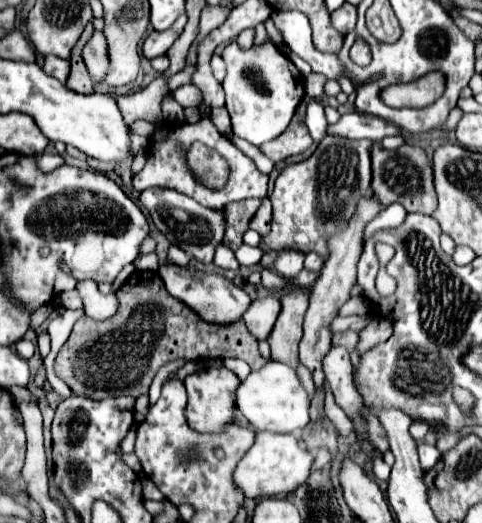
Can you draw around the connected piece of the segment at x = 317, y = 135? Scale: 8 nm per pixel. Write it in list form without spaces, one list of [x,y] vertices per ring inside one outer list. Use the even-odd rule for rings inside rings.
[[[305,95],[305,103],[307,103],[307,127],[311,131],[311,137],[319,143],[325,137],[325,129],[327,129],[327,119],[325,119],[323,105],[317,103],[309,95]]]

